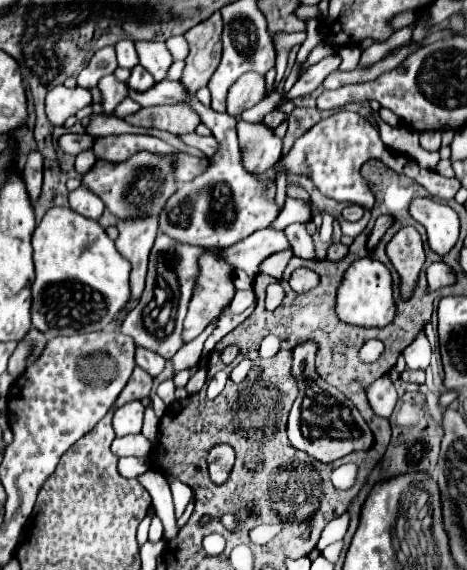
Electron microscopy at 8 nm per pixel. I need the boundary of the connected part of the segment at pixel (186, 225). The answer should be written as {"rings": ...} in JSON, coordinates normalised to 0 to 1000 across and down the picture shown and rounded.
{"rings":[[[358,139],[340,142],[323,156],[315,156],[315,163],[281,163],[281,156],[272,156],[272,170],[298,181],[302,188],[400,177],[430,202],[430,216],[439,216],[473,251],[465,272],[452,275],[456,286],[448,289],[448,296],[422,314],[413,314],[409,321],[388,321],[379,339],[353,356],[353,367],[340,377],[340,395],[349,409],[358,409],[362,416],[388,426],[482,437],[520,423],[537,409],[567,402],[597,377],[593,356],[567,349],[563,328],[516,289],[512,244],[503,240],[503,219],[507,219],[503,205],[435,188],[422,177],[422,170],[400,167],[396,153],[383,142],[358,142]]]}

